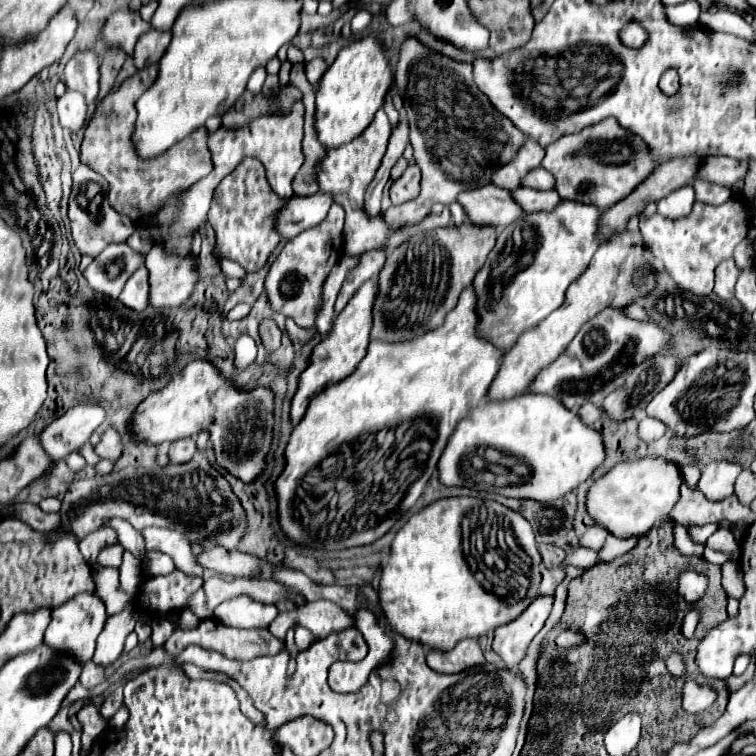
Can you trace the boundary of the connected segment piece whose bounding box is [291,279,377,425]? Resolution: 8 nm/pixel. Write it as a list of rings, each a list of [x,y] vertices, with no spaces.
[[[371,279],[359,287],[355,297],[349,301],[349,305],[335,317],[333,333],[315,347],[315,351],[311,355],[311,363],[303,371],[301,381],[299,381],[299,389],[297,389],[293,403],[291,403],[291,423],[293,425],[297,425],[301,421],[313,395],[323,391],[327,385],[339,383],[341,379],[349,377],[357,369],[359,361],[365,357],[367,345],[369,345],[369,331],[373,325],[373,313],[371,311],[373,311],[375,297],[377,297],[377,281]]]

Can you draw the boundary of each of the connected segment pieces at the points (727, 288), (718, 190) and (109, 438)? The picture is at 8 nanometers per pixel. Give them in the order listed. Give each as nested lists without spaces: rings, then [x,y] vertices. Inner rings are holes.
[[[727,259],[725,263],[719,263],[719,267],[715,269],[715,289],[713,289],[713,293],[719,295],[721,299],[733,299],[735,281],[737,281],[739,273],[741,271],[735,267],[733,259]]]
[[[695,181],[693,183],[695,187],[695,193],[697,193],[697,199],[701,203],[709,203],[709,205],[721,205],[725,203],[725,199],[731,197],[731,189],[727,187],[721,187],[721,185],[713,185],[713,183],[707,183],[707,181]]]
[[[109,427],[109,429],[101,435],[101,441],[99,441],[99,445],[95,447],[95,451],[97,451],[97,455],[99,455],[101,459],[109,459],[109,461],[115,463],[115,461],[121,457],[121,453],[123,453],[121,435],[117,433],[117,429]]]

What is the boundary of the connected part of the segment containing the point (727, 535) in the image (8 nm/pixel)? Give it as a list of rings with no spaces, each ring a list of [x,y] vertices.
[[[719,529],[719,531],[715,531],[715,533],[707,539],[705,545],[707,545],[707,547],[713,547],[713,549],[719,549],[719,551],[729,551],[729,553],[737,549],[733,531],[729,531],[729,529]]]

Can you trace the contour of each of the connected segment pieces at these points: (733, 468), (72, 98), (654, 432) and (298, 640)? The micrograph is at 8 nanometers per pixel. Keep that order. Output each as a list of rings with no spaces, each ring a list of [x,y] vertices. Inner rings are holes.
[[[713,461],[702,471],[697,488],[709,500],[723,500],[734,493],[735,481],[742,468],[728,461]]]
[[[67,91],[63,97],[57,99],[57,113],[59,113],[61,127],[71,129],[73,133],[79,131],[85,123],[85,117],[87,117],[85,97],[81,93]]]
[[[643,419],[643,421],[639,423],[639,437],[641,437],[643,441],[651,443],[651,441],[663,437],[665,429],[667,429],[667,427],[665,427],[661,421],[657,421],[657,419]]]
[[[297,626],[295,630],[295,644],[300,651],[307,649],[314,642],[312,633],[303,627]]]

